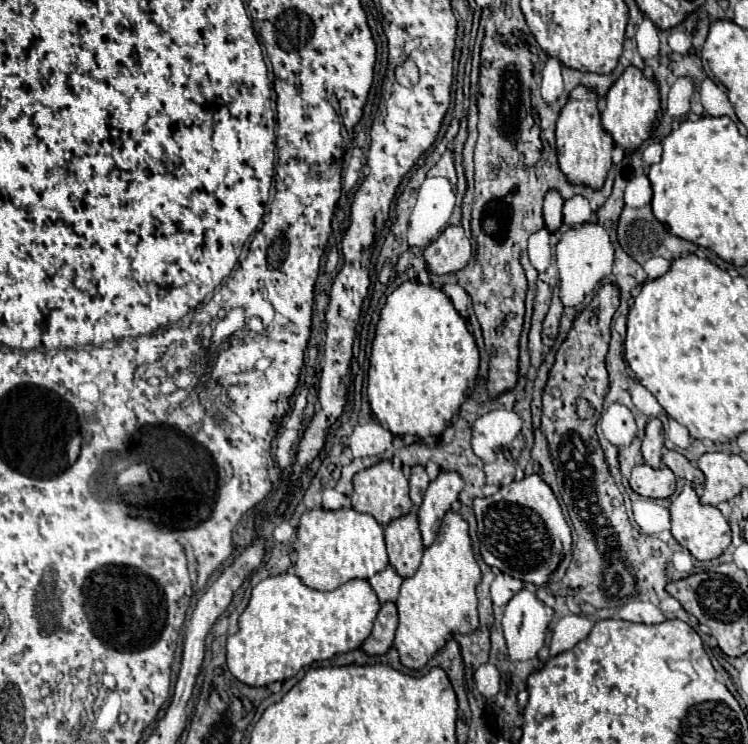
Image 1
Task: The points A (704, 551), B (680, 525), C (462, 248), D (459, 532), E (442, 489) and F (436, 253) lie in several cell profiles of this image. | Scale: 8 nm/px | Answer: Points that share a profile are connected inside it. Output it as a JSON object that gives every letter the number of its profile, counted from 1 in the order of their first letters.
{"A":1,"B":1,"C":2,"D":3,"E":4,"F":2}

